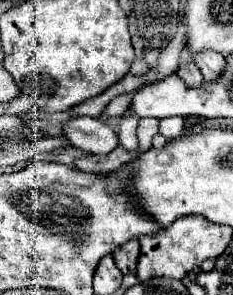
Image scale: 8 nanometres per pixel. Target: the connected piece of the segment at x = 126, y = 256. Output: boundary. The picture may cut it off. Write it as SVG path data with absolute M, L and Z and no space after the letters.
M131 239L125 245L117 247L113 253L113 259L117 263L117 267L127 275L127 273L135 273L137 269L137 261L139 261L139 241Z

